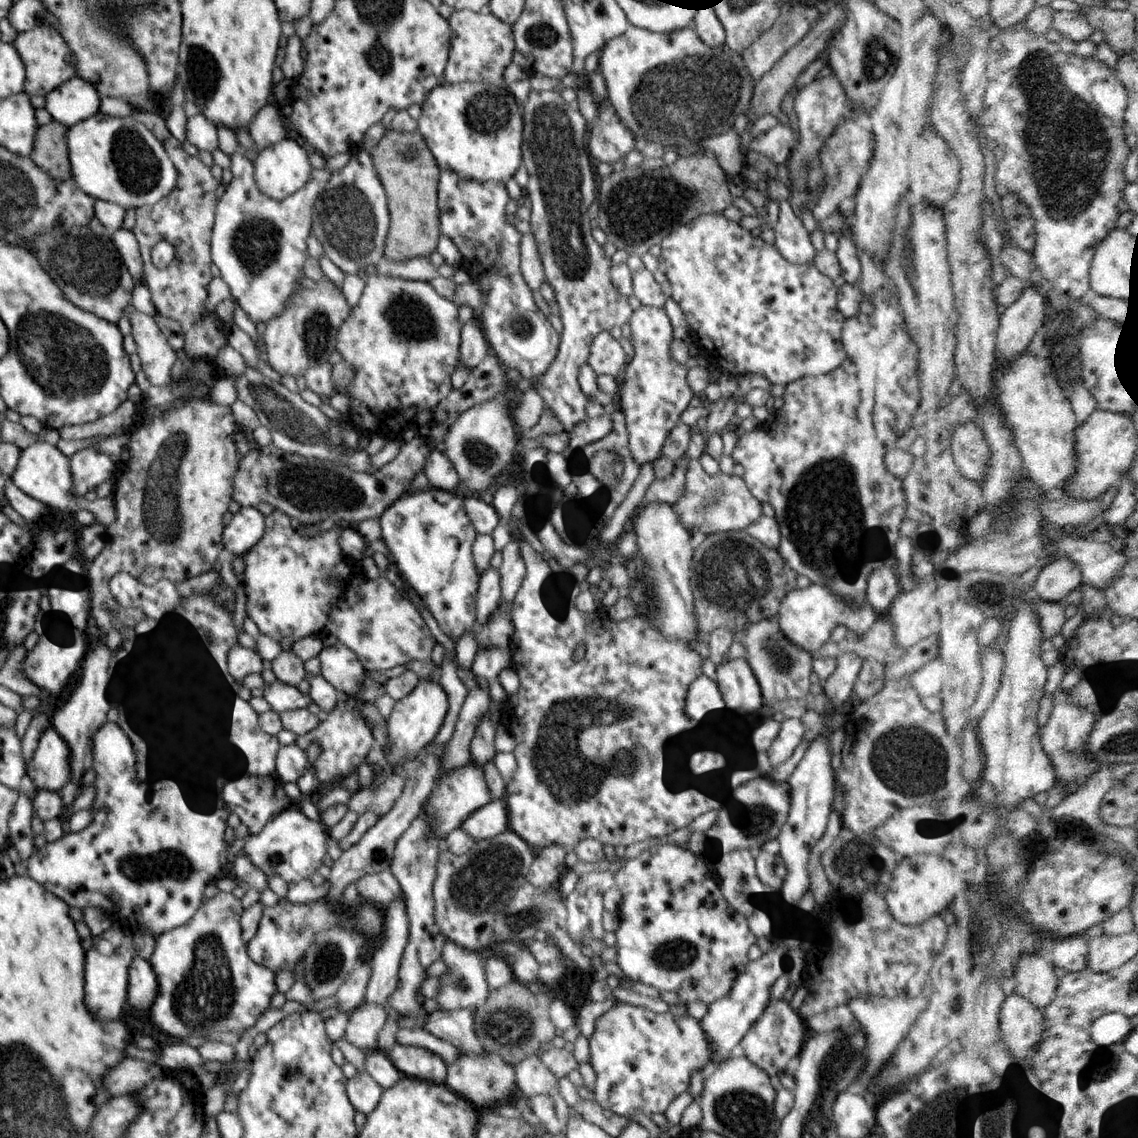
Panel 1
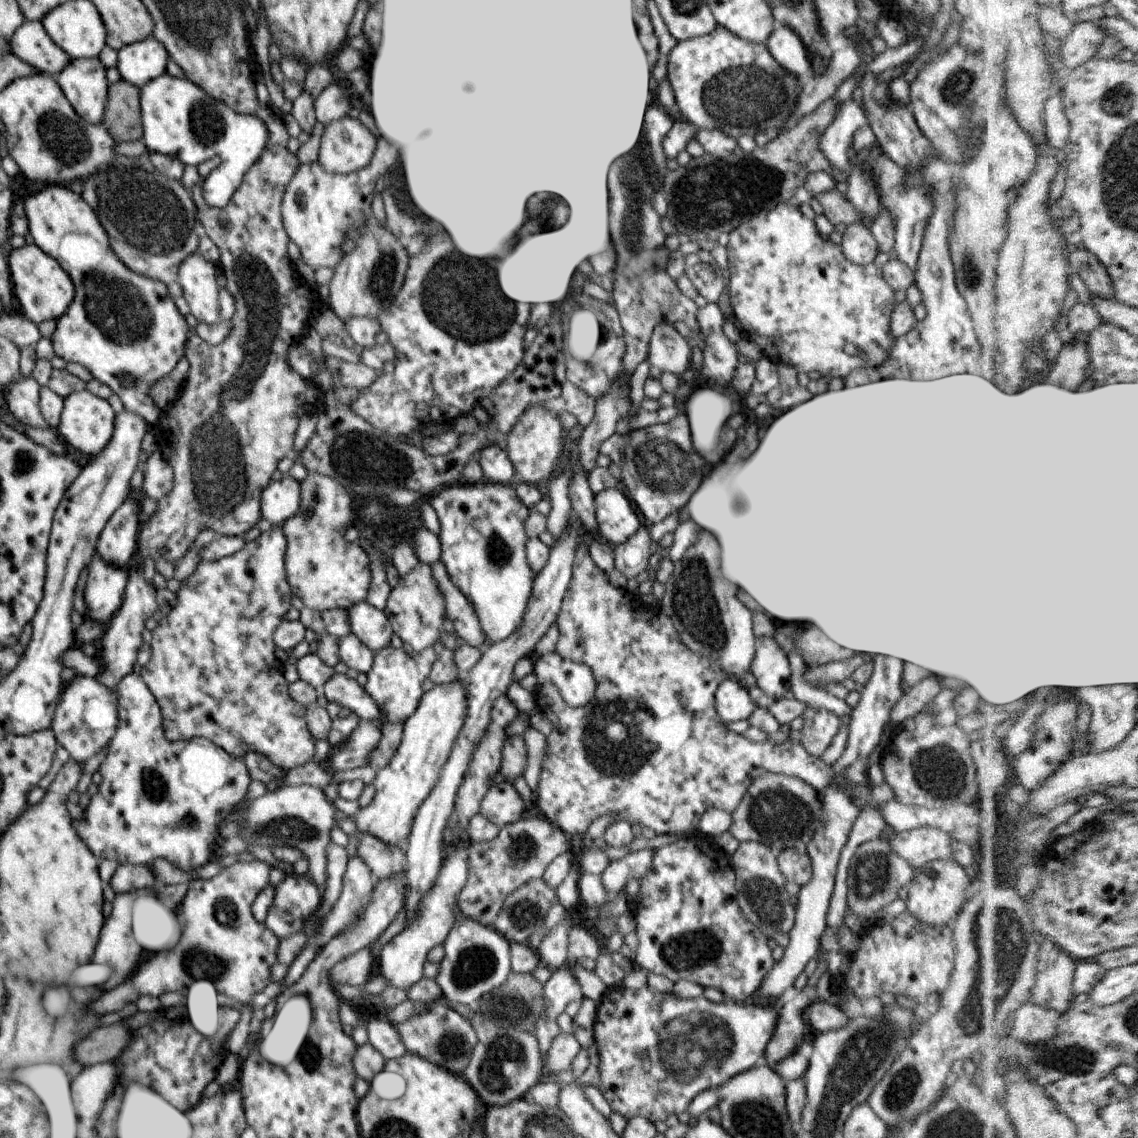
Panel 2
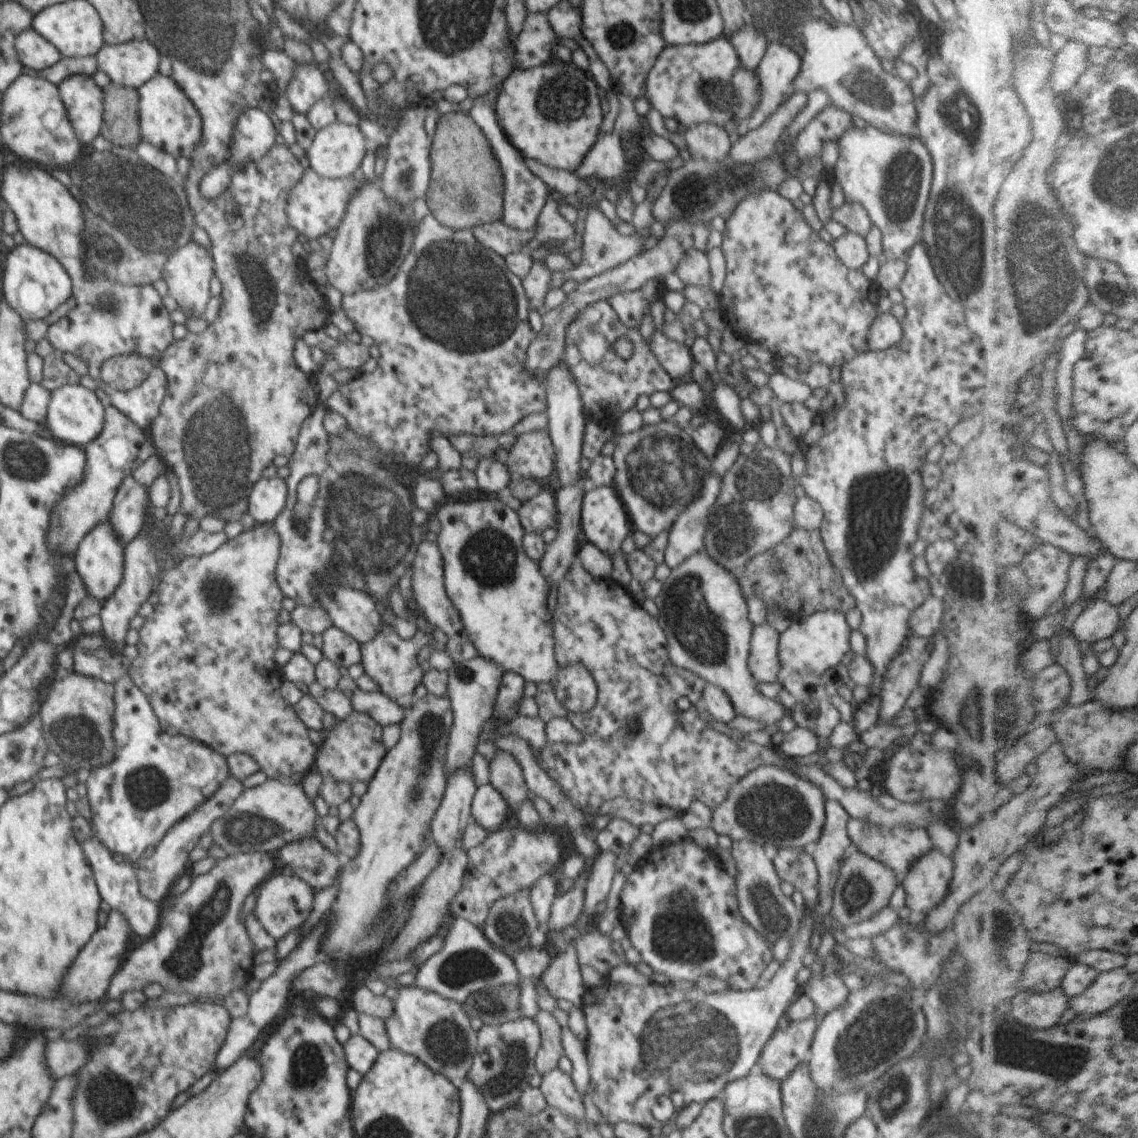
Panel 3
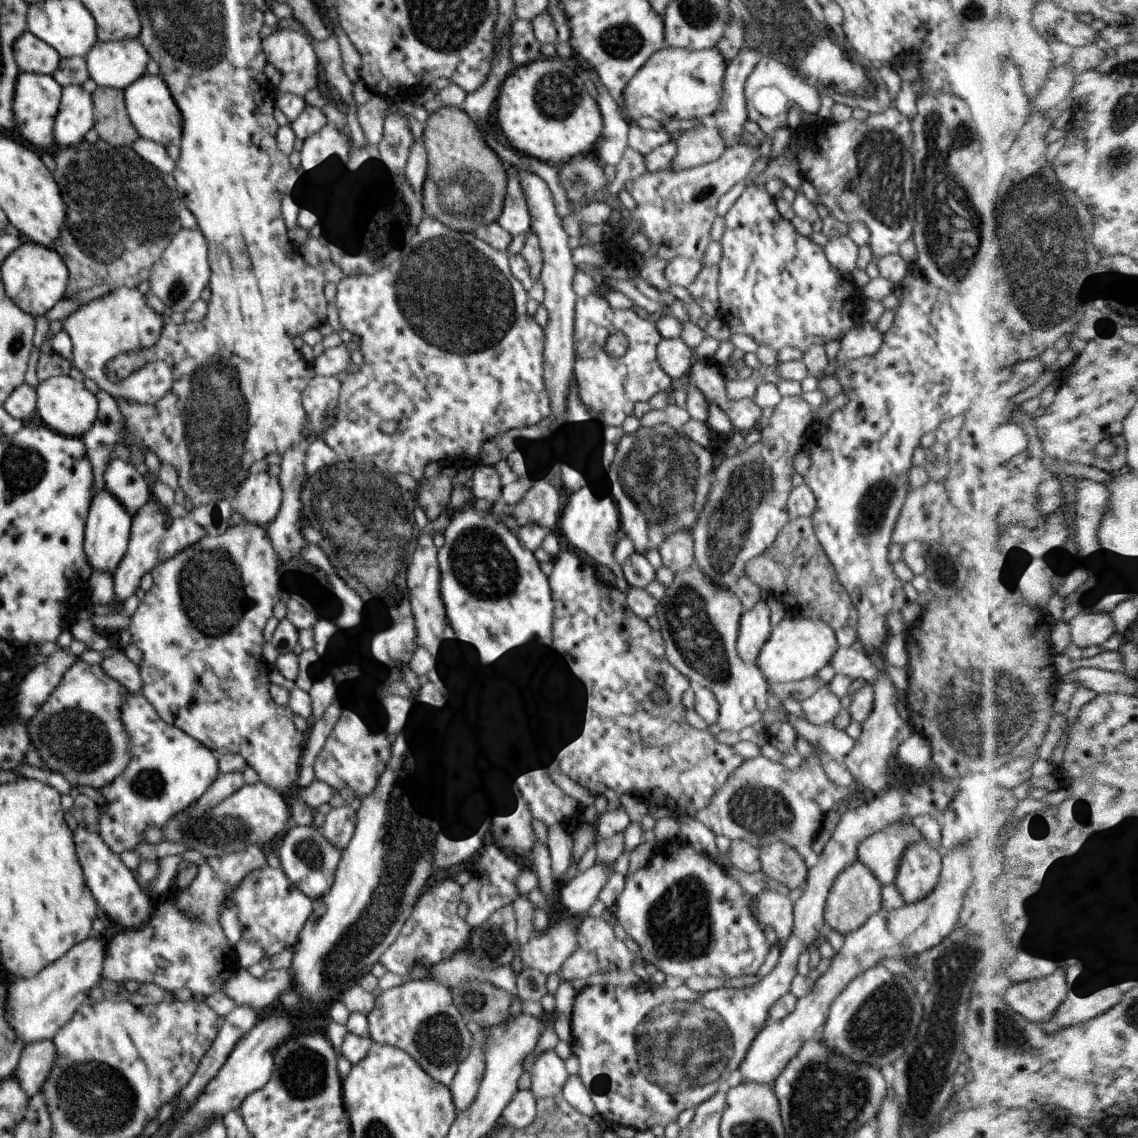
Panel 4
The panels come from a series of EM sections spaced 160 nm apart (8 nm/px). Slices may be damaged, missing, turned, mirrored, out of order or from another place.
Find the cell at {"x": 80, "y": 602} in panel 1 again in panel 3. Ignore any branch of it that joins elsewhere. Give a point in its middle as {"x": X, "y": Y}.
{"x": 129, "y": 514}

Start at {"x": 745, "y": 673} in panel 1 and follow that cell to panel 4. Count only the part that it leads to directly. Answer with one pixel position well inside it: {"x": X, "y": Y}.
{"x": 756, "y": 626}

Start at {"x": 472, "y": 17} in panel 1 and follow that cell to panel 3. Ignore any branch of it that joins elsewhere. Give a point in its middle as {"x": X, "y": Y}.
{"x": 534, "y": 45}

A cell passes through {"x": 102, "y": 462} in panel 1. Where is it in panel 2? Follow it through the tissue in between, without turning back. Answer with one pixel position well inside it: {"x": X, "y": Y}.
{"x": 25, "y": 701}

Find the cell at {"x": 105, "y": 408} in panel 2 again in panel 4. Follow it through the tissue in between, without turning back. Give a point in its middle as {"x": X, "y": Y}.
{"x": 66, "y": 405}

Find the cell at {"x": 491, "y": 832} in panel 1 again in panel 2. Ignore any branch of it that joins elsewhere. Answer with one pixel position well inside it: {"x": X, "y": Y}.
{"x": 502, "y": 805}

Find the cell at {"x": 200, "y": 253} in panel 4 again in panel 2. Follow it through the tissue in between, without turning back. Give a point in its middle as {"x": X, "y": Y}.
{"x": 197, "y": 277}

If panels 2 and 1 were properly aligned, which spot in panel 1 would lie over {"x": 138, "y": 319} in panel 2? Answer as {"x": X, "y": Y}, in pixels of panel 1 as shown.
{"x": 74, "y": 361}

